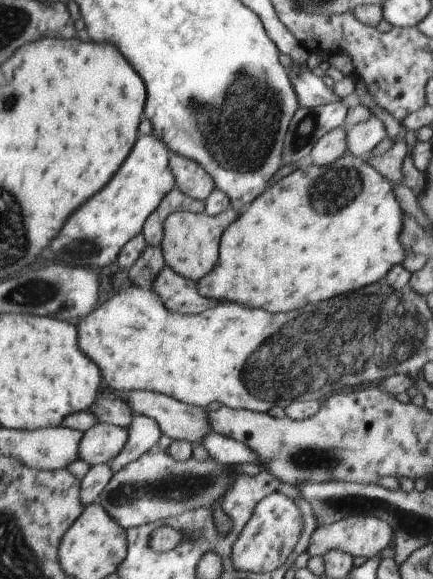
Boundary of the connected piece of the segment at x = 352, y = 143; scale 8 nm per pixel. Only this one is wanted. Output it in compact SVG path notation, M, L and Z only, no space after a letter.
M373 113L371 119L346 130L348 152L361 159L366 159L376 145L387 136L386 126Z

